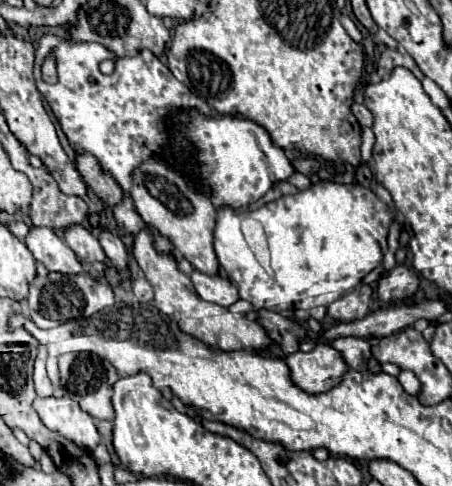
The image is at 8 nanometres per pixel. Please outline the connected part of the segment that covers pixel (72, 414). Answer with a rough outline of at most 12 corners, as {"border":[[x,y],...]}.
{"border":[[36,398],[48,430],[94,452],[94,418],[72,398]]}

